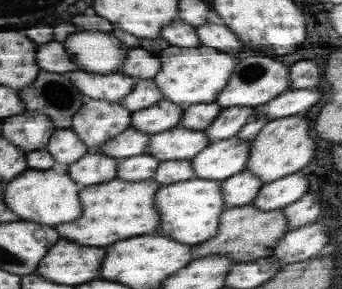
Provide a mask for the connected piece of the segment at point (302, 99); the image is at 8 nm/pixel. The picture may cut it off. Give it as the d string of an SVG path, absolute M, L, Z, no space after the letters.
M313 88L287 89L273 100L262 104L262 106L255 107L254 116L263 116L269 121L297 115L304 116L313 106L317 106L323 94L324 92L317 92Z

